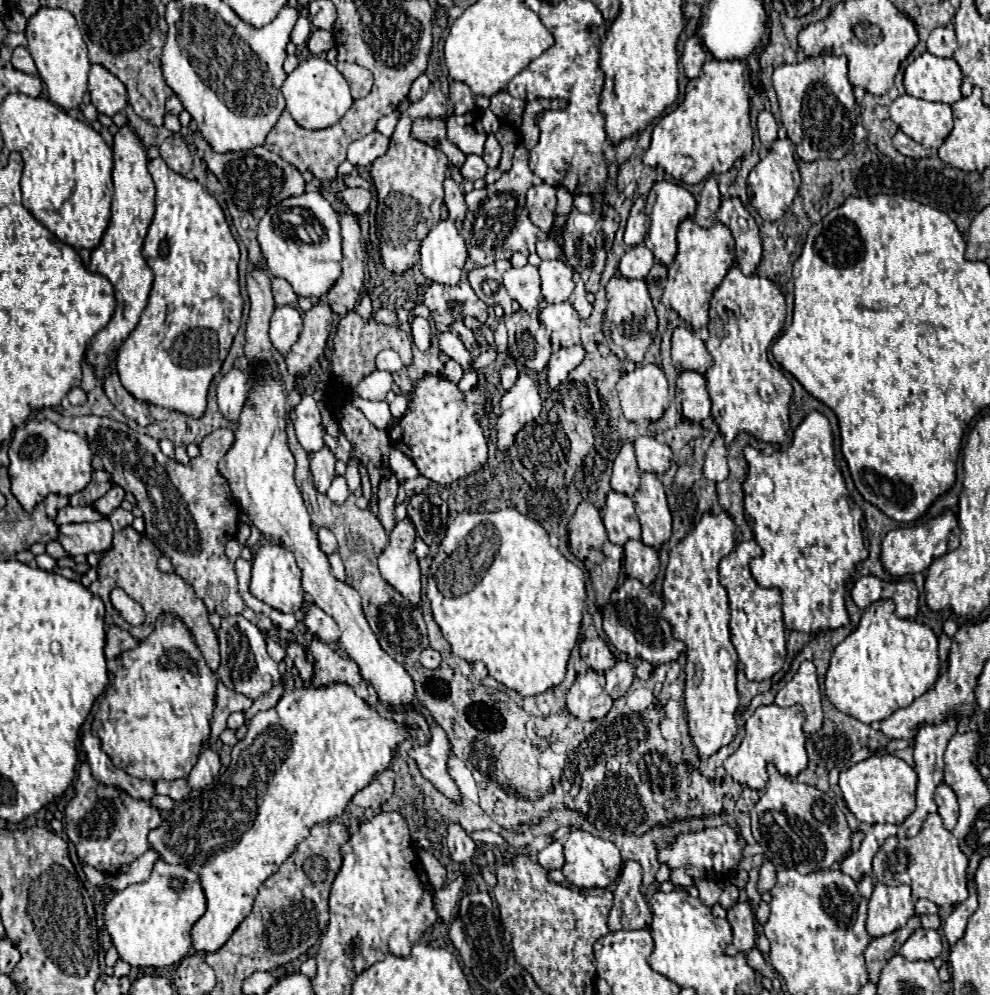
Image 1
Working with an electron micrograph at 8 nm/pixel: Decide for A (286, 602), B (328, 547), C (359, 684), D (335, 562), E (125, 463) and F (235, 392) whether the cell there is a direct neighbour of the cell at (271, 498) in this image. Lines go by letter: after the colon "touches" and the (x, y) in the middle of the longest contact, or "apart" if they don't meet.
A: touches (295, 562)
B: touches (319, 543)
C: touches (356, 667)
D: touches (331, 571)
E: touches (223, 476)
F: touches (246, 400)

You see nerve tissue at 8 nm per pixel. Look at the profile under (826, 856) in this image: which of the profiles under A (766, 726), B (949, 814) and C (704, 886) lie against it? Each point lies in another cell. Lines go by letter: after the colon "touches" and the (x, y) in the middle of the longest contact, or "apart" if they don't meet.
A: touches (778, 771)
B: apart
C: apart

